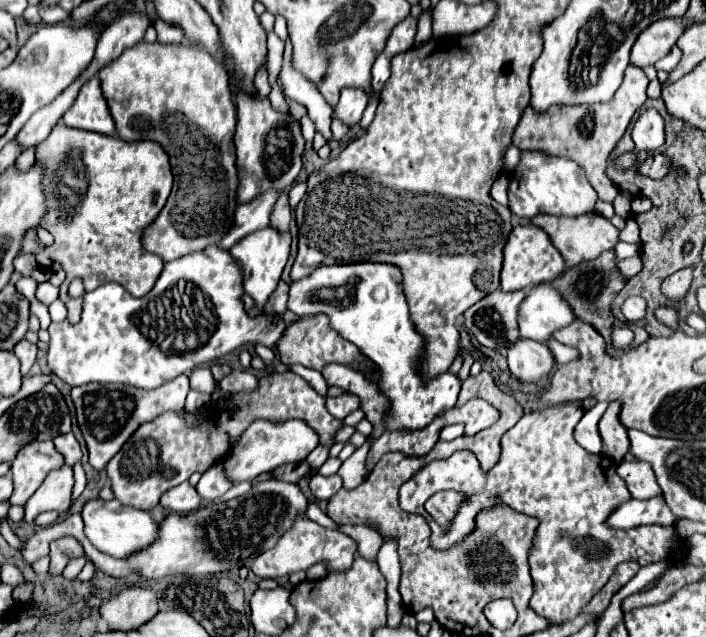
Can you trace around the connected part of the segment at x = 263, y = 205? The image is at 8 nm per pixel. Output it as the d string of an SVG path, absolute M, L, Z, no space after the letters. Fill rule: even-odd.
M270 189L266 191L262 197L254 199L248 205L238 205L234 211L234 225L232 229L224 235L224 239L220 239L218 247L230 249L232 243L238 243L244 235L250 235L252 231L258 231L260 227L268 225L268 217L272 211L272 205L278 199L278 191Z

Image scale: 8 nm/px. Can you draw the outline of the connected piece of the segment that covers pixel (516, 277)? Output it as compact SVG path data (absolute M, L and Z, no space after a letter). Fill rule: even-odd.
M516 225L512 229L512 235L508 237L508 243L504 245L504 263L500 273L500 287L502 291L516 291L524 287L534 287L538 283L546 283L562 275L566 269L562 255L552 245L548 235L536 227L536 225Z

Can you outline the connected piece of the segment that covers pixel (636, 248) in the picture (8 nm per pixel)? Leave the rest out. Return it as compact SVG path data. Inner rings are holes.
M618 243L614 247L614 253L618 259L624 259L624 257L634 257L640 253L640 245L630 245L630 243Z

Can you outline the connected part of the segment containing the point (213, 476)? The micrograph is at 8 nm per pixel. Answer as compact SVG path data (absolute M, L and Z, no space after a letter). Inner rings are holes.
M216 461L206 473L202 473L196 491L204 501L216 501L232 487L232 481L226 477L222 461Z

